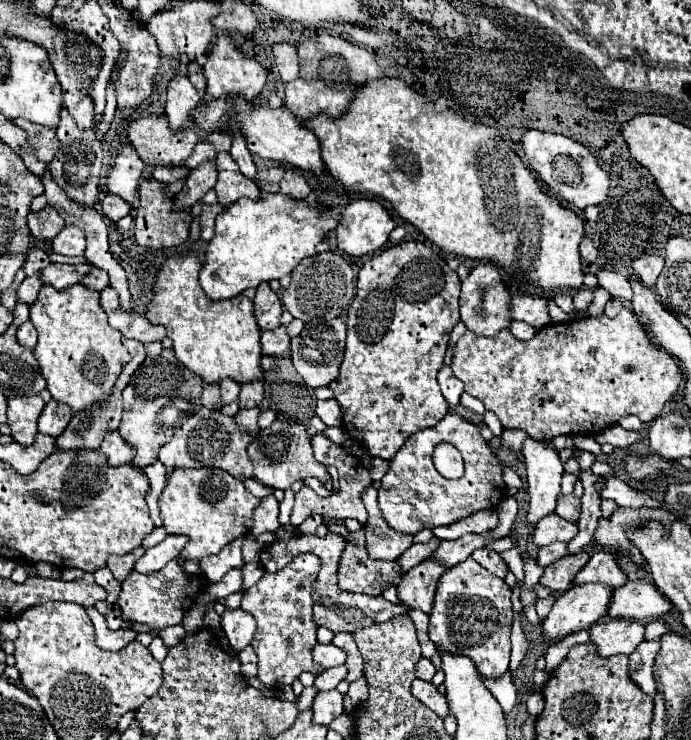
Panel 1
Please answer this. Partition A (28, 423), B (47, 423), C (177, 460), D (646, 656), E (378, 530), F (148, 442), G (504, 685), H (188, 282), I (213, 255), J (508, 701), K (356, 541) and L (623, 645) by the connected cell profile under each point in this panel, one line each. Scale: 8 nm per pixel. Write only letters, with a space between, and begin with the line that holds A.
A
B
C
D
E
F
G J
H
I
K
L

